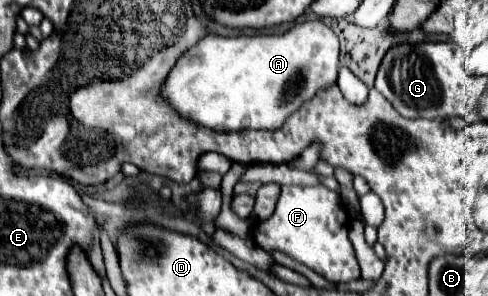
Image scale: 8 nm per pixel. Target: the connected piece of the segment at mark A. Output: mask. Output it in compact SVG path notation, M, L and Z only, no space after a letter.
M303 21L281 35L255 37L217 37L201 39L189 53L185 53L163 85L165 99L187 119L211 127L215 131L241 129L279 129L283 119L297 111L317 89L335 83L339 71L339 39L331 27L317 21Z

